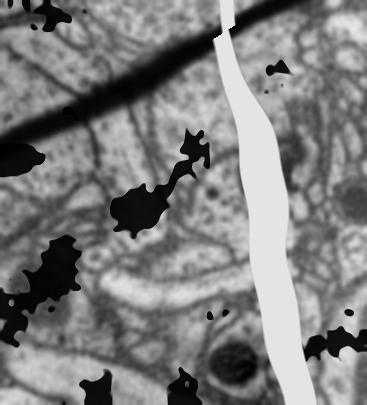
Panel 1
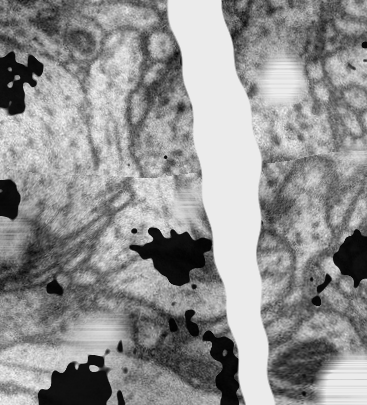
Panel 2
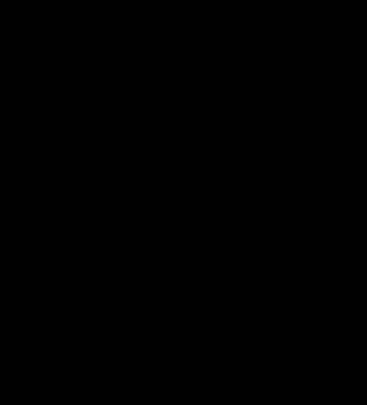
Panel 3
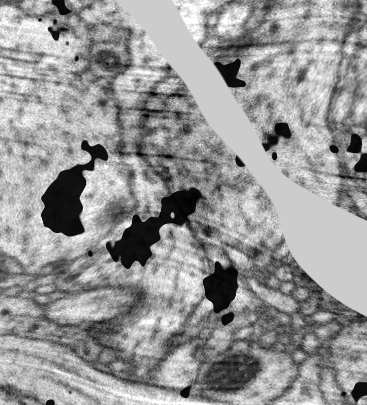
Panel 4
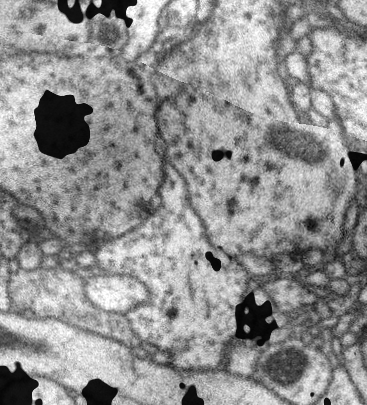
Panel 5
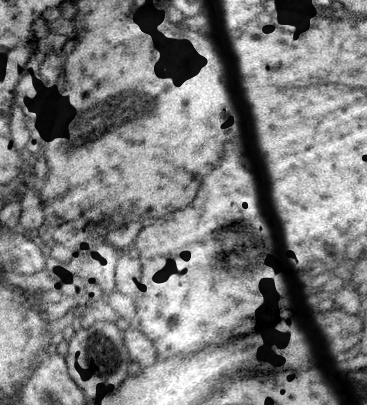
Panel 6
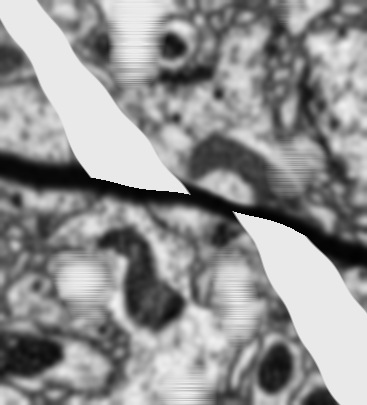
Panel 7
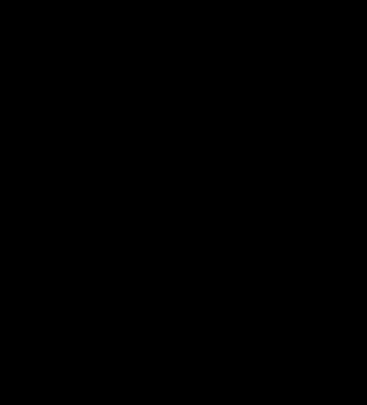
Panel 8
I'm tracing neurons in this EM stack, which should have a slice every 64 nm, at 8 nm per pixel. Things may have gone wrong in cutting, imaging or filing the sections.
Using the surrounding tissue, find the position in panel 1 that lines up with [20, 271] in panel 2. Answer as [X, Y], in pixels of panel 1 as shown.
[2, 236]

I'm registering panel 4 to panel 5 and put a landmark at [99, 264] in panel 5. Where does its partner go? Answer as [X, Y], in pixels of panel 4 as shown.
[51, 290]

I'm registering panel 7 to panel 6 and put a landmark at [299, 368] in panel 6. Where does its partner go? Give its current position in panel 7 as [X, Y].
[98, 401]

